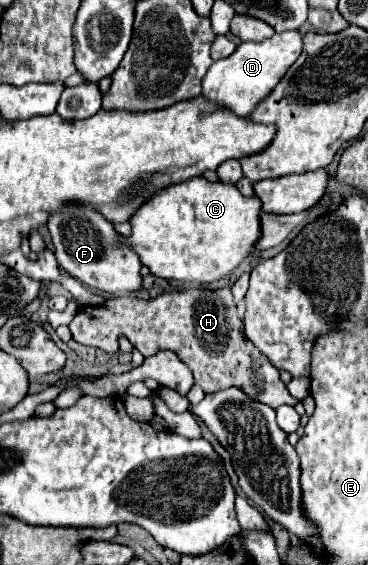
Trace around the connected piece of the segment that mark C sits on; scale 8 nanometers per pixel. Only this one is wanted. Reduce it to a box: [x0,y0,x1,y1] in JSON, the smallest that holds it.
[119,176,261,284]

